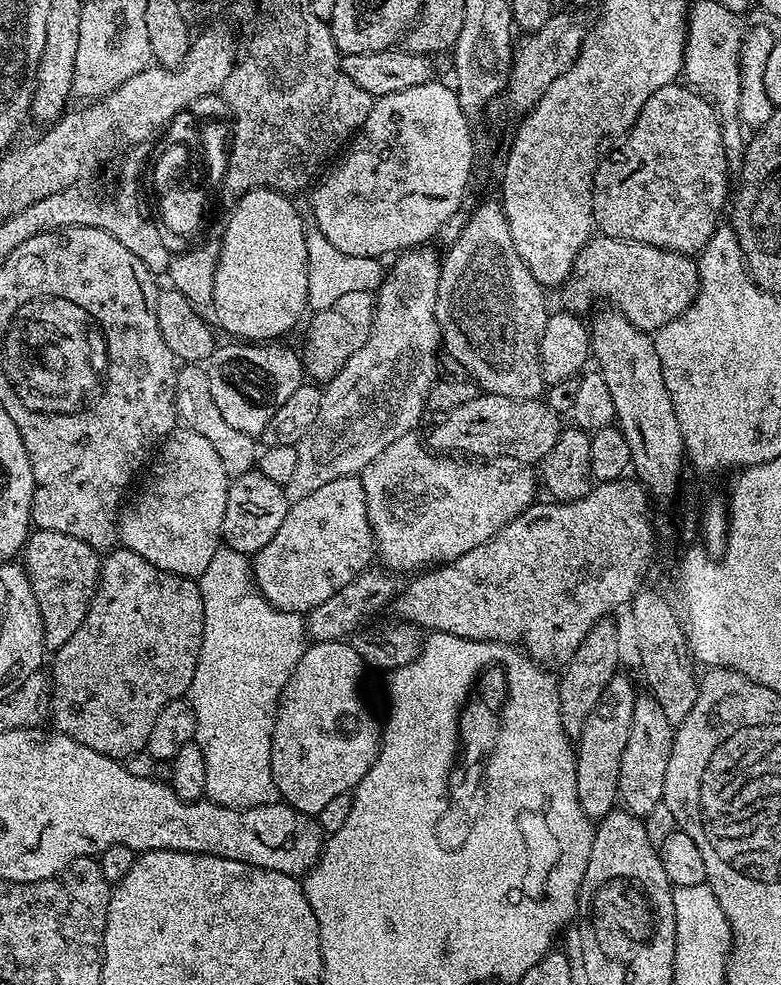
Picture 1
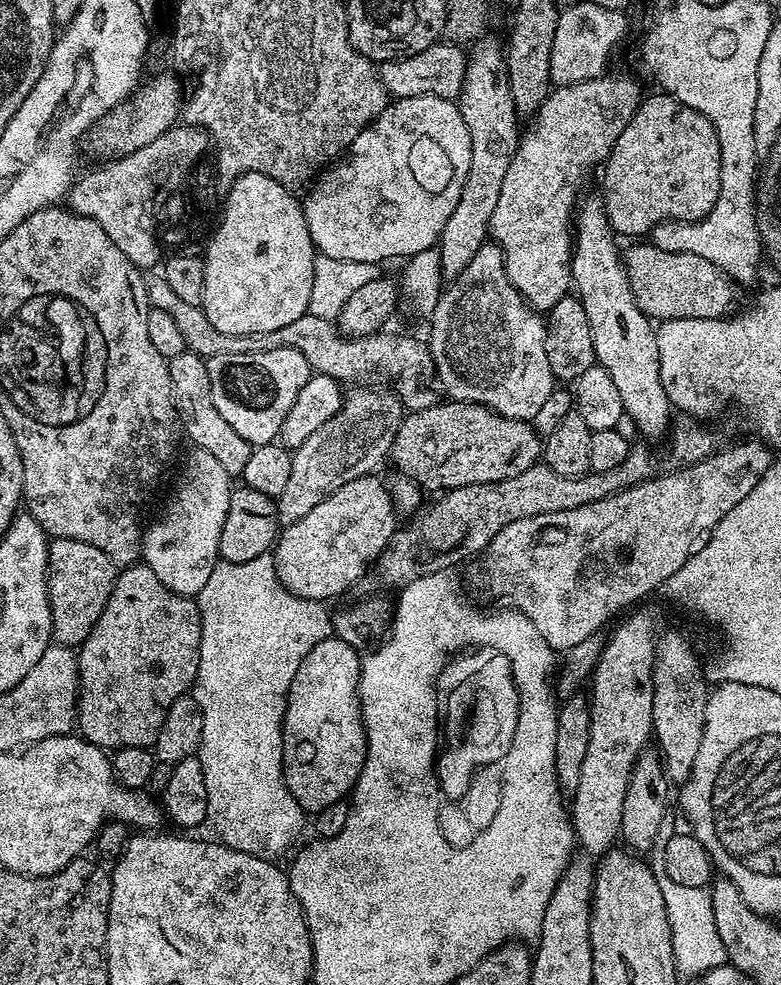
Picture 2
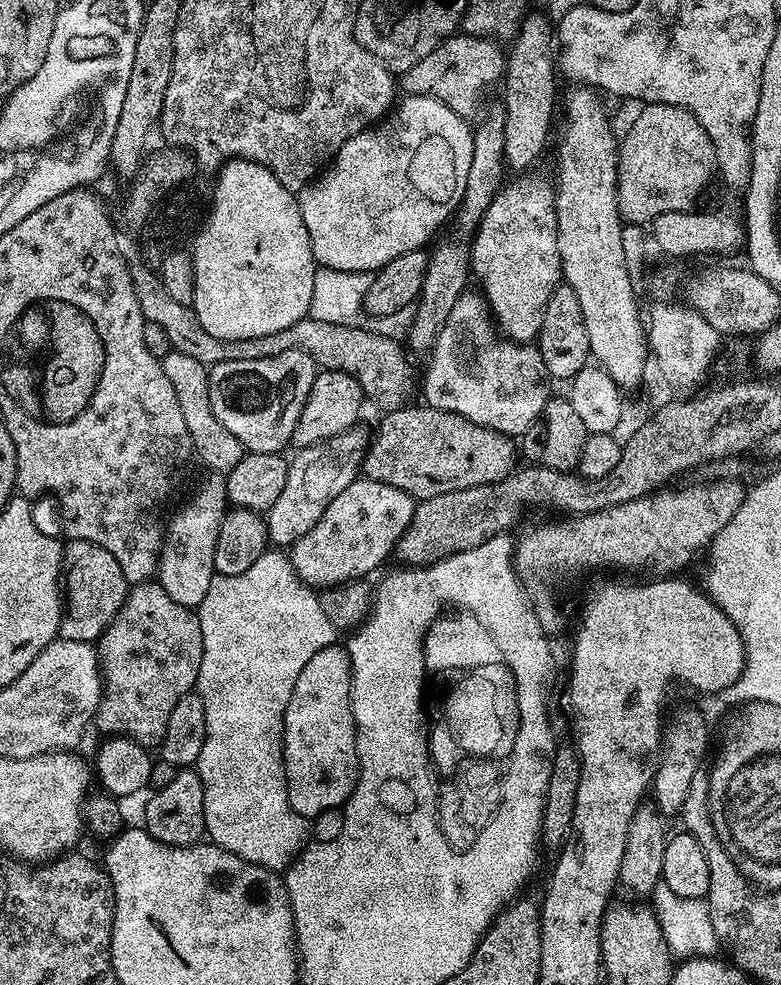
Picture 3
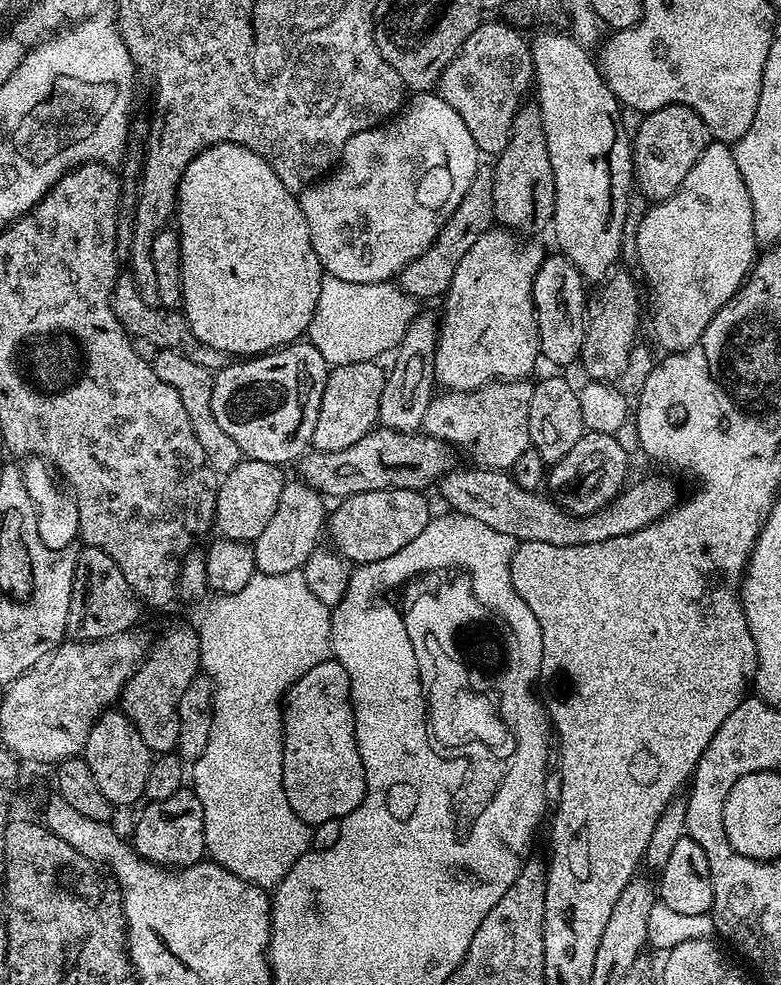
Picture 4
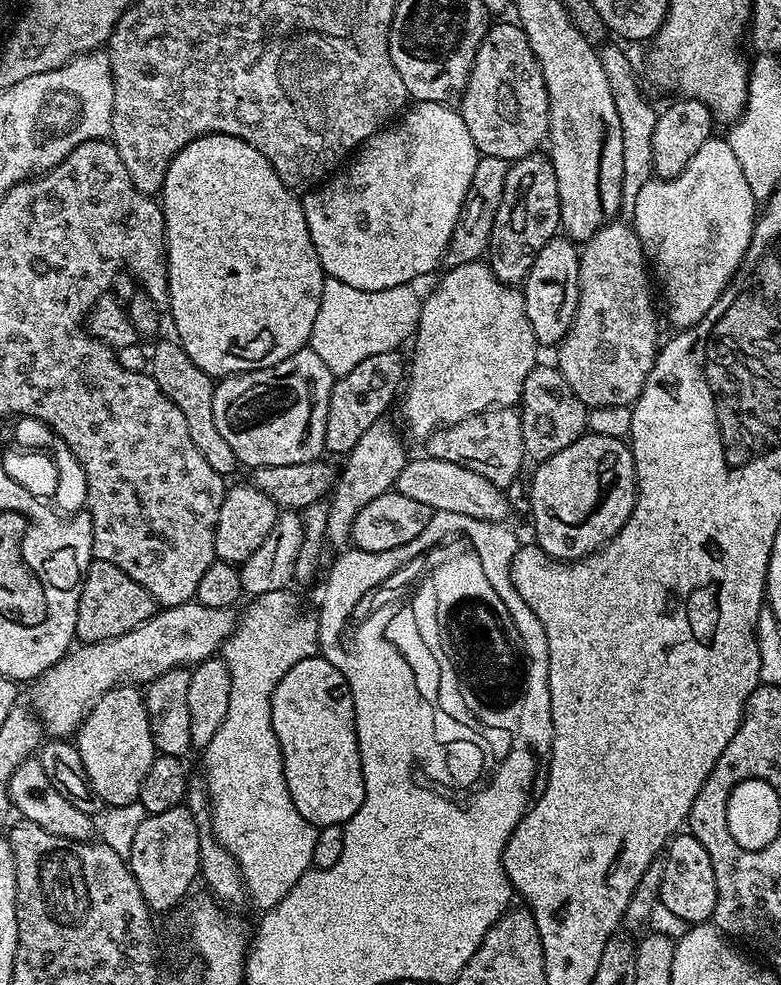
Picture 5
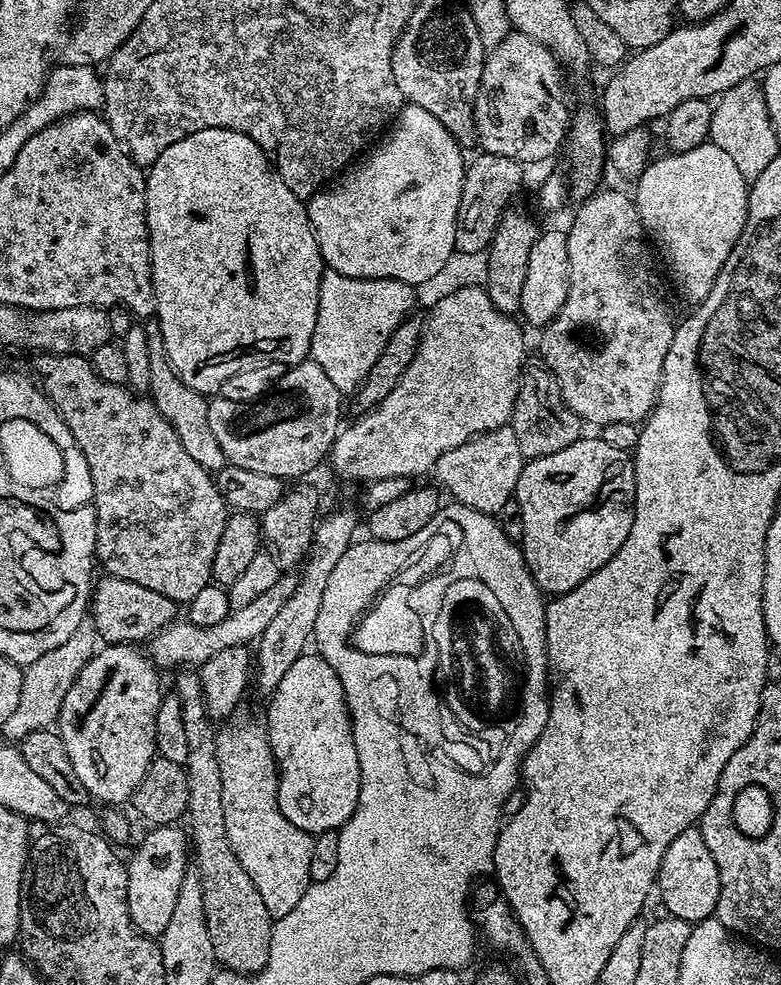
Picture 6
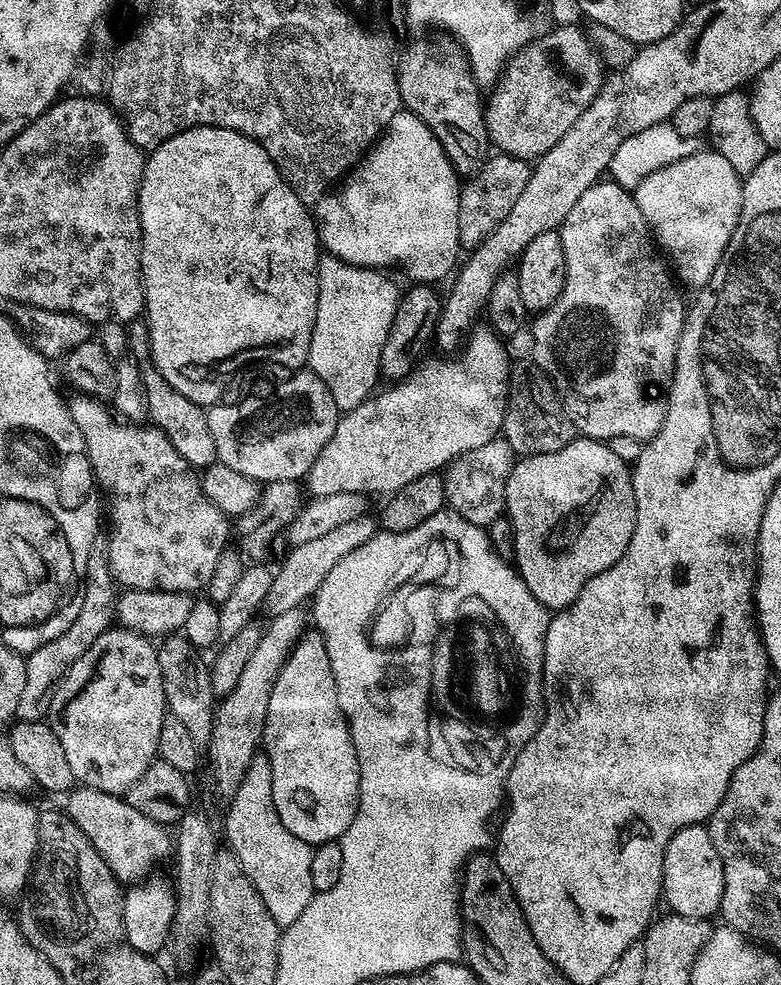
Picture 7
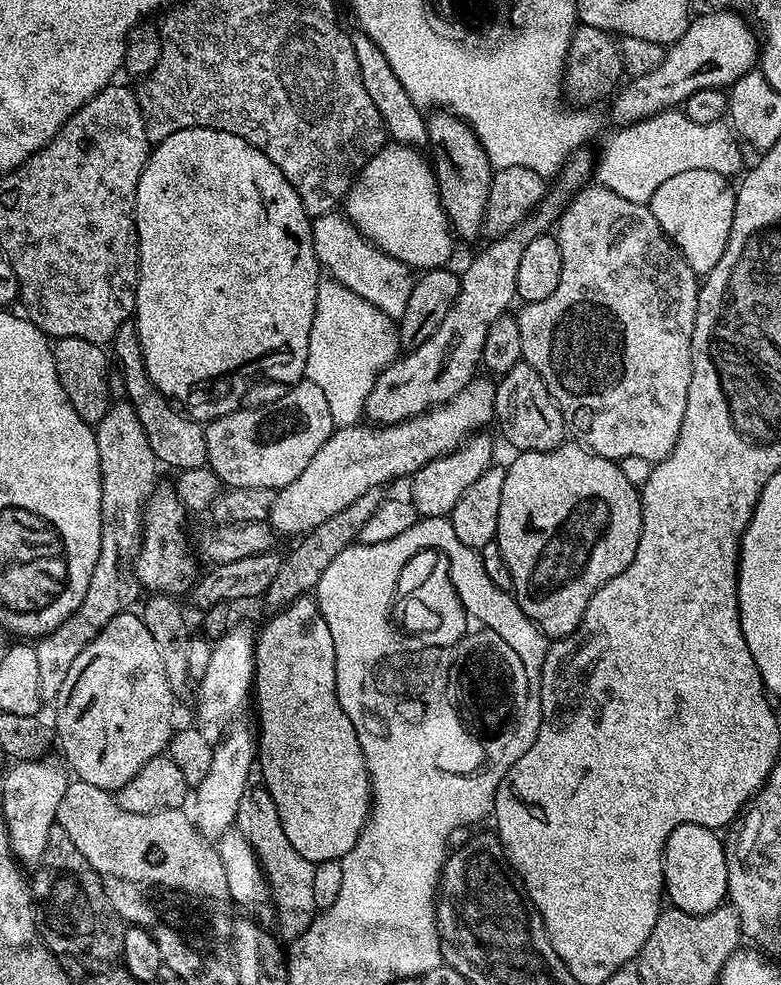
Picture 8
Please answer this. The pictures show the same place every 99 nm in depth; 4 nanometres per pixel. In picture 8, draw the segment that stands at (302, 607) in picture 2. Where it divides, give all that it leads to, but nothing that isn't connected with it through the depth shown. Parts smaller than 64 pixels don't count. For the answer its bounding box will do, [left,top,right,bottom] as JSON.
[236,786,318,942]

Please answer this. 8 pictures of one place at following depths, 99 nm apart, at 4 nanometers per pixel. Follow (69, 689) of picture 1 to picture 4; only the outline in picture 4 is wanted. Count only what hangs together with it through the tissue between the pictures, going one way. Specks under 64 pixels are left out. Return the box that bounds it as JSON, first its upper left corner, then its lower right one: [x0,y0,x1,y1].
[118,628,201,754]

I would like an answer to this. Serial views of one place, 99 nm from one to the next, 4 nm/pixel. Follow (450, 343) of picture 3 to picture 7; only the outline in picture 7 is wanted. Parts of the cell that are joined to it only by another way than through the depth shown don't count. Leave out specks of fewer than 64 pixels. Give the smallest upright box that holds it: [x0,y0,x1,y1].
[444,438,514,529]

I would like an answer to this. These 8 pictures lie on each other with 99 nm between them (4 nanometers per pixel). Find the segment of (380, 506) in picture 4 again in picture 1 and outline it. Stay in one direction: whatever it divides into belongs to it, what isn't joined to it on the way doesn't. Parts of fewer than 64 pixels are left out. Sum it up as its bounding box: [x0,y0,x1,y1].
[250,475,374,614]

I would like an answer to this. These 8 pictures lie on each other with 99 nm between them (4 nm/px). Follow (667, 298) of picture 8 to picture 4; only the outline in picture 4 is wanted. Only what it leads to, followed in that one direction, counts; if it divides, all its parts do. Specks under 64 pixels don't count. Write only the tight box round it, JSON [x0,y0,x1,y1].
[579,271,641,382]

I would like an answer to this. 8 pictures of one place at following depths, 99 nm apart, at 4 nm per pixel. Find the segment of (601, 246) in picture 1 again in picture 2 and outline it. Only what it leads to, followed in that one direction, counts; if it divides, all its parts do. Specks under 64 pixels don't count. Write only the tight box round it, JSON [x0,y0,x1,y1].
[622,242,737,320]

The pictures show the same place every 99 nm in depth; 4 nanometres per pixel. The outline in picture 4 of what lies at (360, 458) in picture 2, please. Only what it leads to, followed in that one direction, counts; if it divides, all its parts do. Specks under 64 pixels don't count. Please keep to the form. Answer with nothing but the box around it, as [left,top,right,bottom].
[252,482,326,575]

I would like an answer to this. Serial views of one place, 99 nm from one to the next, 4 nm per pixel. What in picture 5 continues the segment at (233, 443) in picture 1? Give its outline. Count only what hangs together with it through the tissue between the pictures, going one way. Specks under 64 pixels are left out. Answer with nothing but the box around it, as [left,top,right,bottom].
[150,339,238,478]

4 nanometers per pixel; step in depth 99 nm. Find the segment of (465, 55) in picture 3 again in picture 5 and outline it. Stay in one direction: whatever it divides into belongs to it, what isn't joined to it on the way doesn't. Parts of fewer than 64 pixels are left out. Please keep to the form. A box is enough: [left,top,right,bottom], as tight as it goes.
[458,23,548,161]

